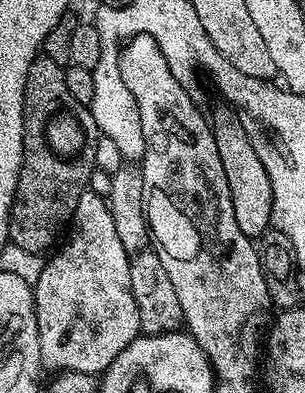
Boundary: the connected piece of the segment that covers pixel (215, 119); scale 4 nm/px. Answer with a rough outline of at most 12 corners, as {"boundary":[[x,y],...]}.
{"boundary":[[235,109],[210,113],[241,234],[272,227],[268,161]]}

